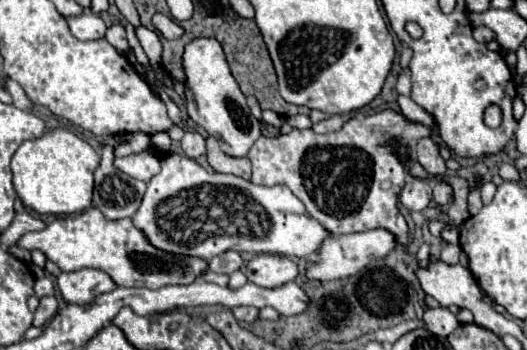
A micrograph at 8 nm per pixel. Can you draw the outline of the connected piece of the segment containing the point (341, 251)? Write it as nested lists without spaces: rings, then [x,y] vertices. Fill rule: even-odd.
[[[382,228],[348,234],[348,236],[328,236],[316,252],[316,260],[306,266],[306,278],[318,280],[318,282],[348,278],[348,276],[356,274],[358,270],[362,270],[368,264],[368,260],[384,258],[394,248],[396,248],[396,238],[388,230],[382,230]]]

